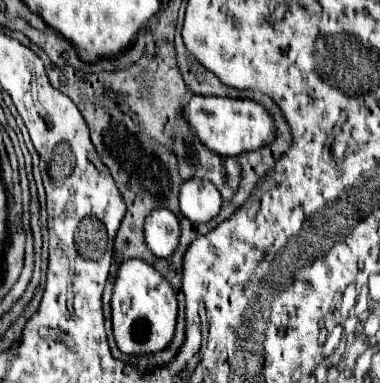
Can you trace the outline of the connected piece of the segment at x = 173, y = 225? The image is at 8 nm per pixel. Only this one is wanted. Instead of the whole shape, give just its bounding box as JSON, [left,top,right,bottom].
[145,209,181,257]

